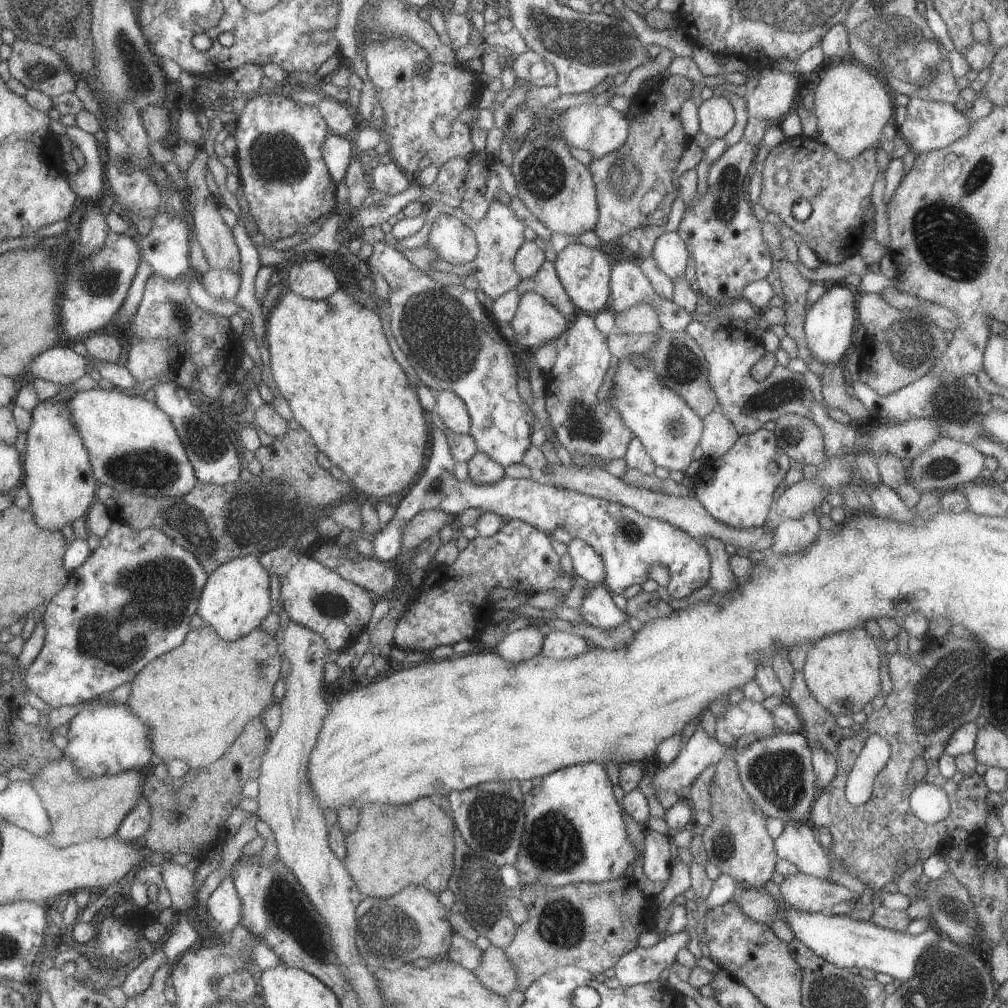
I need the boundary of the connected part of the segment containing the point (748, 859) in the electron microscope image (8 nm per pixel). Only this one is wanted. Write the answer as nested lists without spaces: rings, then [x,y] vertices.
[[[725,755],[716,765],[710,782],[711,821],[701,834],[706,857],[721,873],[734,878],[737,887],[754,889],[763,887],[774,871],[776,852],[773,839],[765,829],[763,811],[744,791],[738,777],[738,768],[729,755]]]

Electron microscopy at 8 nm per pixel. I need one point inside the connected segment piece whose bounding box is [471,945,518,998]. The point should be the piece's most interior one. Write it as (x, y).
(494, 972)

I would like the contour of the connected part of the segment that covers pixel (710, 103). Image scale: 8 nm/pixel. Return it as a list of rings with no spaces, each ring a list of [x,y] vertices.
[[[713,95],[698,104],[697,118],[698,129],[703,134],[721,139],[733,126],[733,109],[725,97]]]

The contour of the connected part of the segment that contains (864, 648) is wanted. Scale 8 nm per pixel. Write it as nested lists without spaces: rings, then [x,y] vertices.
[[[865,627],[839,631],[815,641],[807,648],[802,670],[810,695],[834,717],[869,710],[880,700],[880,652]]]

